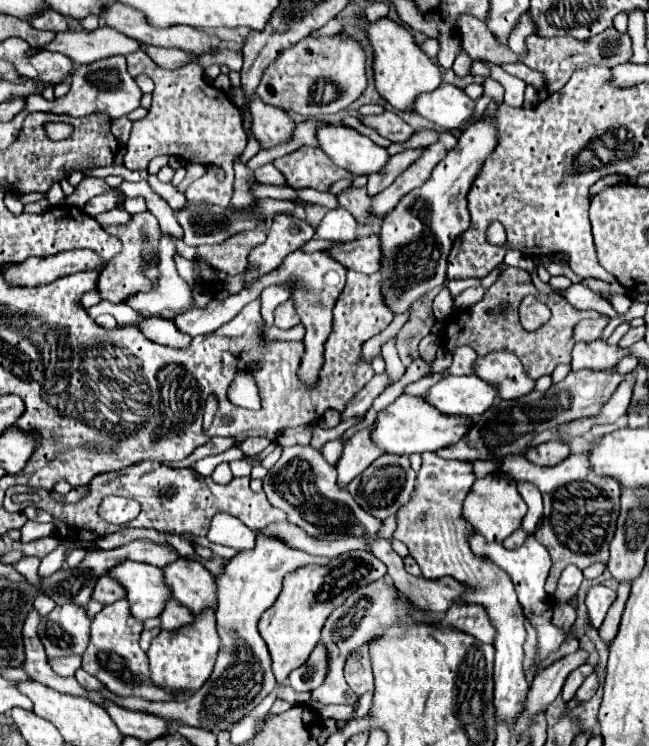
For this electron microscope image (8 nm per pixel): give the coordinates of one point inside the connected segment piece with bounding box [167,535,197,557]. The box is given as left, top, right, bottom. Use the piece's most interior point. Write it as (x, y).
(185, 549)

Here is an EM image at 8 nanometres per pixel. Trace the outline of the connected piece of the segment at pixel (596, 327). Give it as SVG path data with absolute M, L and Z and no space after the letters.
M601 315L599 319L585 319L581 321L575 329L573 329L573 341L579 343L579 341L595 341L599 339L603 327L609 323L609 317Z

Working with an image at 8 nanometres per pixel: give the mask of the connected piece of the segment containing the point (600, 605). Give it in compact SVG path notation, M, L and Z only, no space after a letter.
M593 585L587 593L585 593L585 609L587 609L587 615L589 615L589 621L595 629L601 627L605 615L607 615L607 609L611 607L611 603L615 601L615 591L605 587L605 585Z

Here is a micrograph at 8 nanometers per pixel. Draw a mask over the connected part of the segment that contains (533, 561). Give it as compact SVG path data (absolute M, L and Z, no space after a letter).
M479 533L469 535L469 545L473 547L475 555L487 555L495 565L499 565L505 573L509 573L509 577L511 577L511 581L515 585L515 591L519 595L519 603L523 607L523 613L527 615L527 619L531 621L531 625L537 631L537 639L539 639L539 643L537 643L537 655L535 655L535 663L531 665L531 673L533 673L533 677L537 677L537 673L543 671L545 657L549 657L549 653L555 653L559 649L559 645L565 641L565 637L571 633L571 629L563 631L563 629L557 629L551 623L553 607L549 605L547 593L543 589L547 573L549 573L549 567L551 567L551 559L549 559L547 549L533 535L525 541L525 545L521 545L519 549L513 549L513 551L505 549L501 543L485 543L485 539Z

